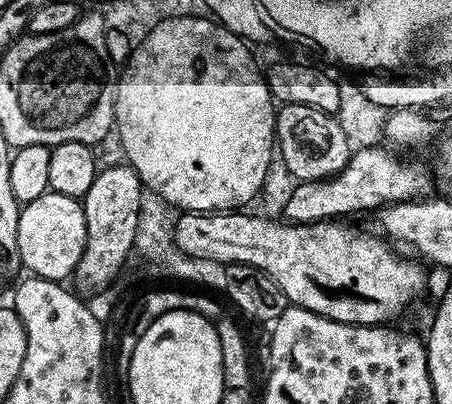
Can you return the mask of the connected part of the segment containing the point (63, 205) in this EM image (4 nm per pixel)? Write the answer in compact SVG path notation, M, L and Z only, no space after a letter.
M47 190L40 198L25 205L18 213L18 249L22 259L22 268L35 277L55 282L65 281L65 276L73 277L85 248L86 226L85 210L75 197Z

